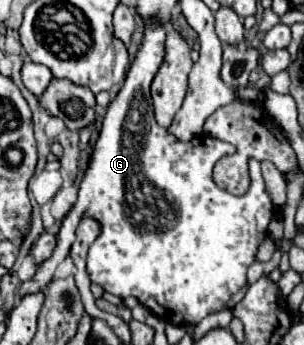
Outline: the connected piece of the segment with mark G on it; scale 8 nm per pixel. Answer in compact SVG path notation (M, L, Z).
M157 16L149 18L137 56L125 74L119 94L109 104L109 110L103 118L99 138L79 186L79 198L73 204L71 212L63 218L57 234L55 252L51 254L51 258L37 266L37 272L29 280L21 282L19 298L41 292L51 282L57 264L61 264L69 254L75 228L83 216L95 218L101 228L101 234L89 248L87 272L91 276L91 282L101 284L105 292L121 298L135 296L163 322L173 322L179 326L195 324L207 314L225 308L225 302L241 286L245 286L247 268L255 262L257 246L267 236L267 224L275 216L275 208L269 194L265 192L261 166L257 160L249 160L249 172L255 174L255 180L251 182L247 194L231 196L215 184L213 166L223 156L235 152L233 144L215 140L211 136L181 142L169 132L169 128L161 128L157 124L151 104L151 80L155 78L155 72L159 72L159 64L163 64L165 38L167 24L159 24Z

